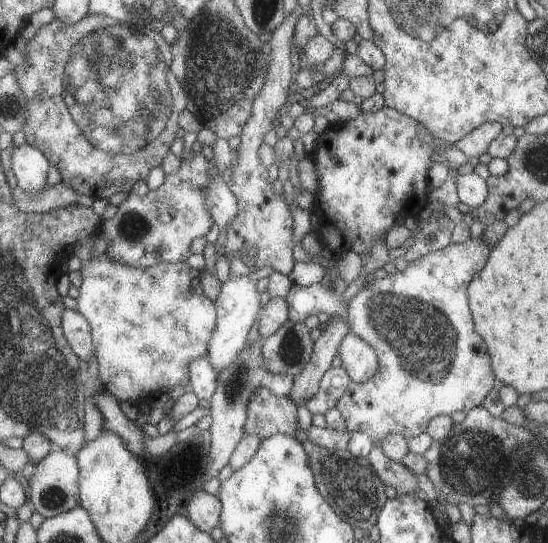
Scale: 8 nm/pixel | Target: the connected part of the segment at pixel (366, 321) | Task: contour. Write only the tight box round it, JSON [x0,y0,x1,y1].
[334,238,493,444]

